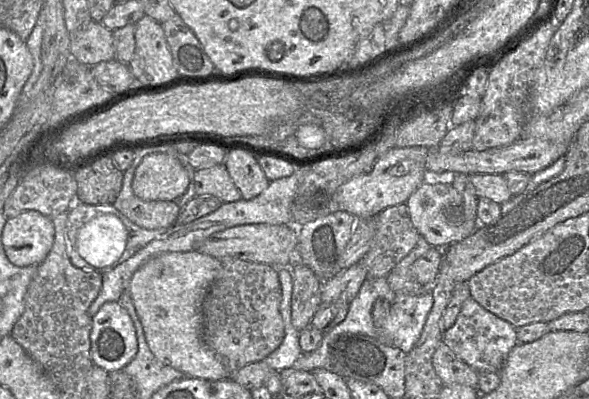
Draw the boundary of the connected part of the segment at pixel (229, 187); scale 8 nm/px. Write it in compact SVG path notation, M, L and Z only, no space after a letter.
M224 164L195 169L193 182L198 196L214 196L223 203L242 199Z

